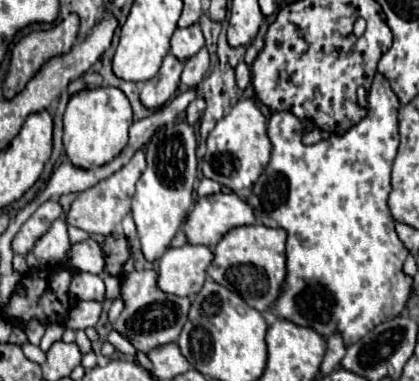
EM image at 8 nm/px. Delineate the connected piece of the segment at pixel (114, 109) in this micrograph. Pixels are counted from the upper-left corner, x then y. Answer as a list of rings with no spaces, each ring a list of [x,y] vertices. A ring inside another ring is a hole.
[[[117,87],[83,89],[71,95],[63,117],[63,147],[69,161],[81,169],[95,169],[109,163],[127,145],[127,131],[131,123],[131,103],[127,95]]]

